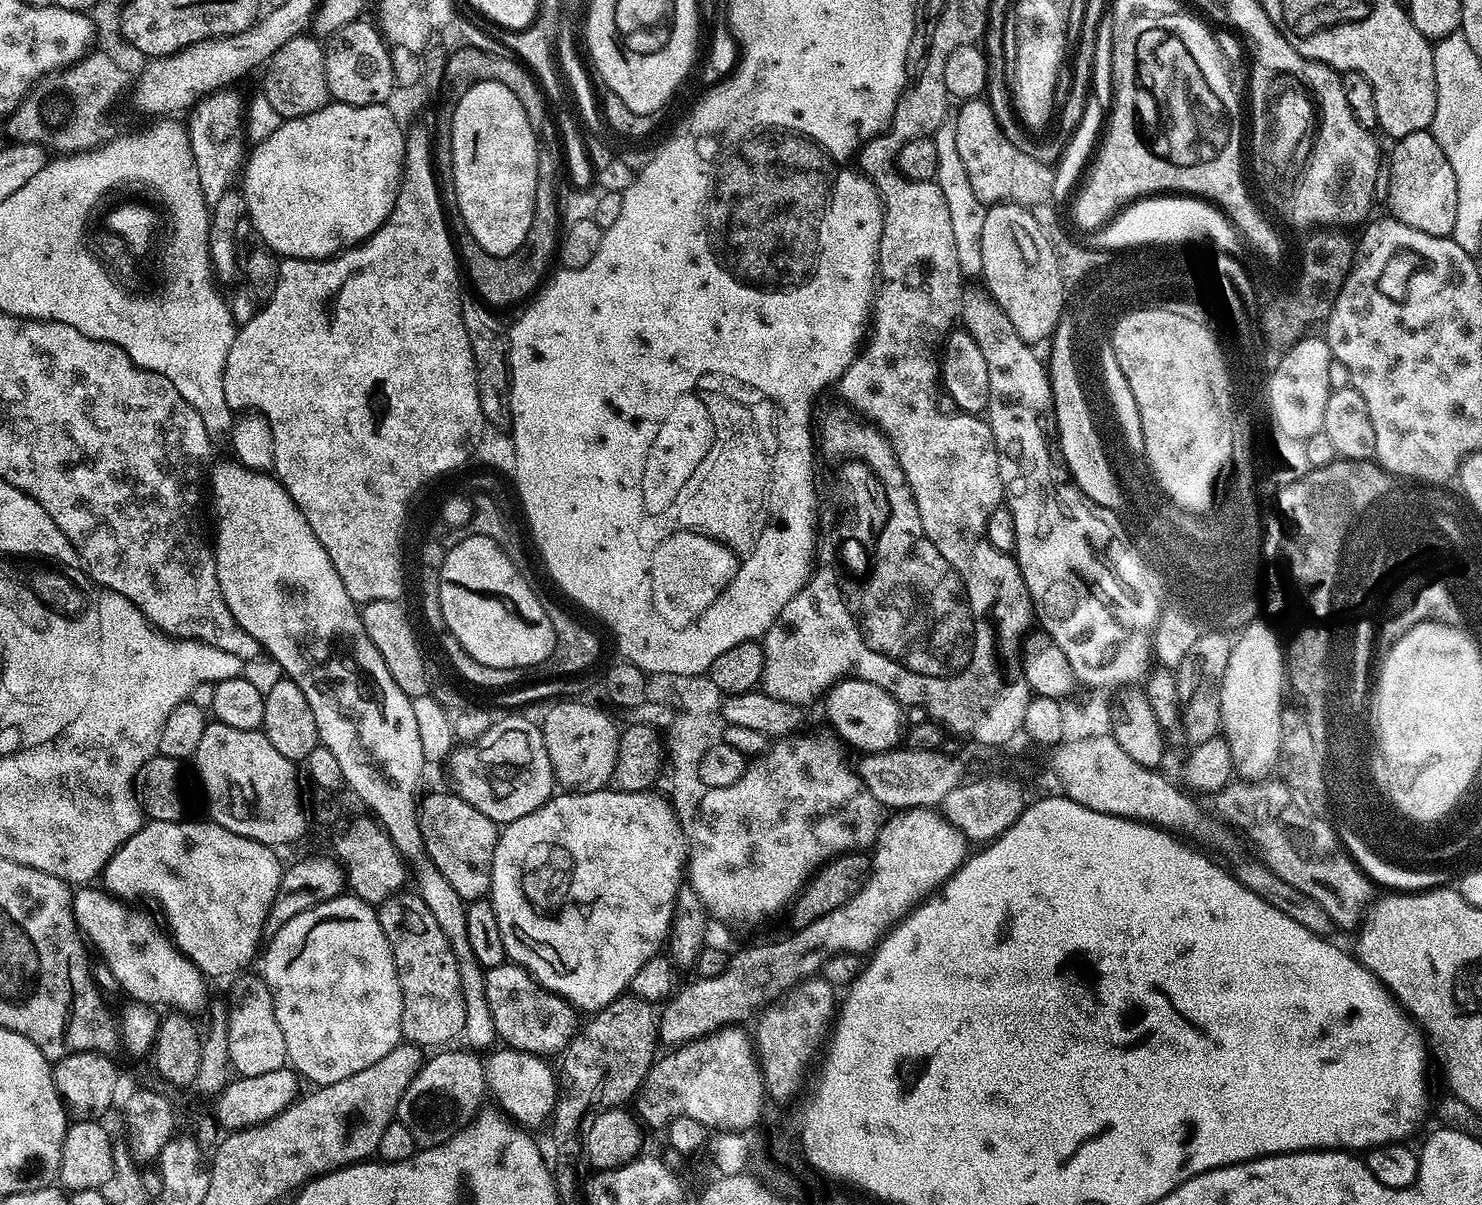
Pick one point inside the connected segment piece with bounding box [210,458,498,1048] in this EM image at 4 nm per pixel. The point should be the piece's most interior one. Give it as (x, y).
(276, 578)

